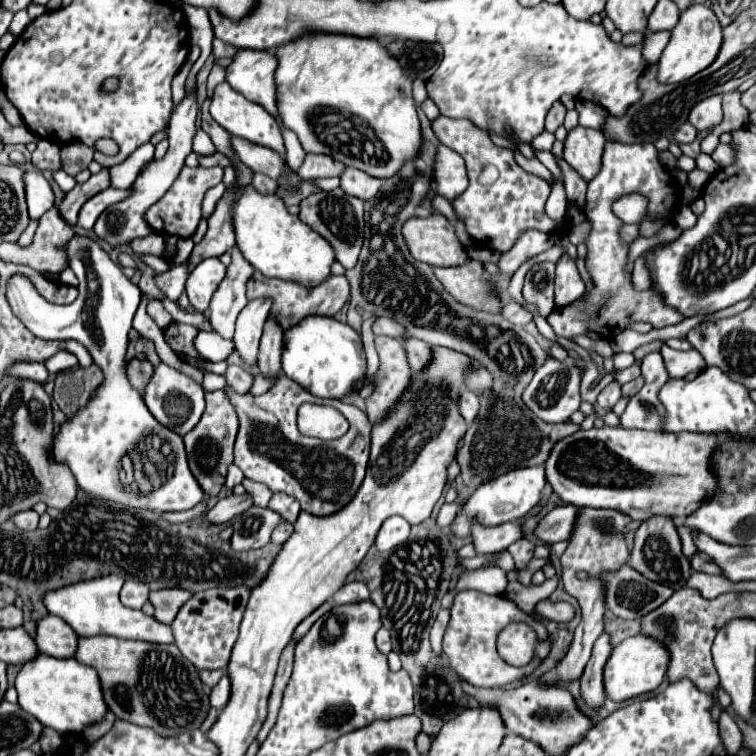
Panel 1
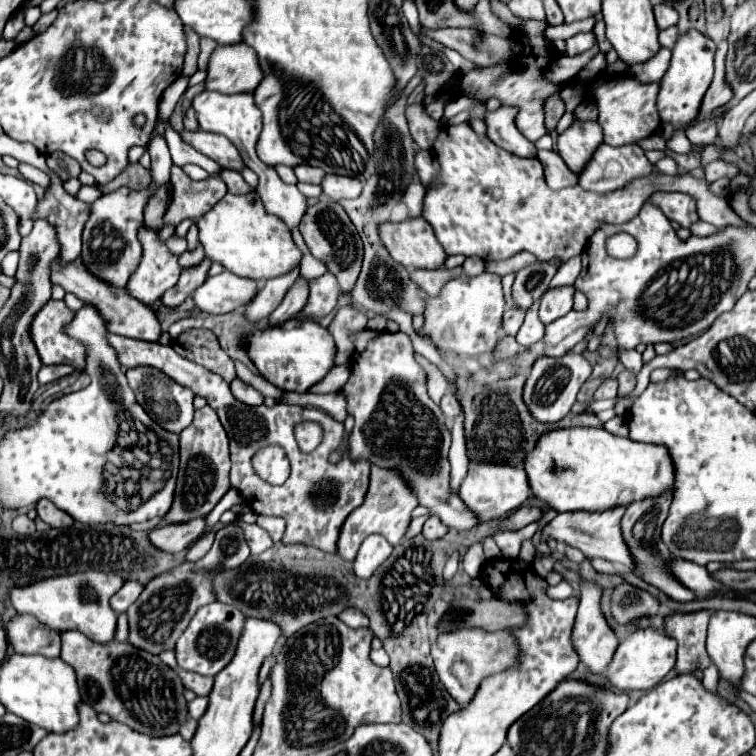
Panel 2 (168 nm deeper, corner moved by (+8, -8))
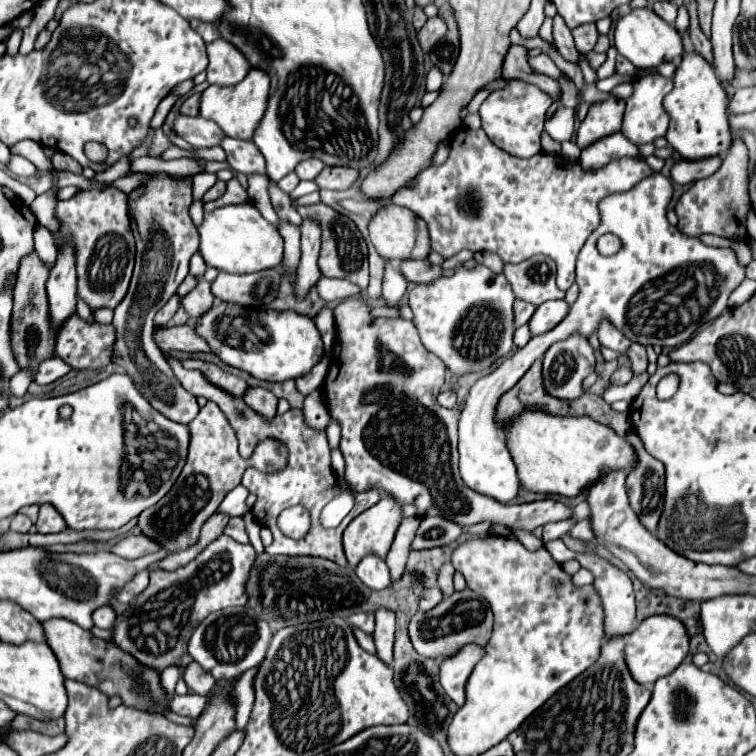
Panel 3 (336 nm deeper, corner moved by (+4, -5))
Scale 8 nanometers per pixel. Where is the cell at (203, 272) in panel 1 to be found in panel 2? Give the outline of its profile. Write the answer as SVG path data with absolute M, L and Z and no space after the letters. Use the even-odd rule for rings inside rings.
M222 271L216 277L208 277L204 285L192 295L196 307L204 313L228 313L240 305L248 305L258 293L258 281L232 277L232 273Z

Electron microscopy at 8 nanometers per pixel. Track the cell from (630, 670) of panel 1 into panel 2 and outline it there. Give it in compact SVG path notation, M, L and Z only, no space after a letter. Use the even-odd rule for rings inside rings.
M646 627L634 631L618 645L614 659L608 665L606 679L618 691L634 691L634 689L648 691L656 687L672 671L674 663L676 663L676 641L660 629Z

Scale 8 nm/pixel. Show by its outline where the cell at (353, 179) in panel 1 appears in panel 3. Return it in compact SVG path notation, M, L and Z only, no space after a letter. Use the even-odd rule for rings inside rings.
M328 166L320 172L320 176L314 182L318 184L318 188L326 188L326 190L348 190L354 182L358 182L358 170Z

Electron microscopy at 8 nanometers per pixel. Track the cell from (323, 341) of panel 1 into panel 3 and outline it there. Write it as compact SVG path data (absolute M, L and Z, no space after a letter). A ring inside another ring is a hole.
M214 302L214 306L200 318L196 332L210 344L212 352L222 362L268 382L286 382L306 376L324 356L322 336L314 320L298 312L276 312Z

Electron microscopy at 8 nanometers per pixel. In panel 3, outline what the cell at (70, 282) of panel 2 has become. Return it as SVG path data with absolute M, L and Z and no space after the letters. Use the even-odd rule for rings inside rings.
M164 326L164 330L154 328L154 340L162 352L210 352L208 342L204 342L190 326Z

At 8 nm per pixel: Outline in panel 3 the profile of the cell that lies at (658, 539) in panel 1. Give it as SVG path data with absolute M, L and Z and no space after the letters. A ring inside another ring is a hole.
M630 434L628 442L636 448L640 458L636 470L628 472L626 478L630 506L640 518L642 526L654 534L664 508L664 464L644 452L642 442L636 434Z

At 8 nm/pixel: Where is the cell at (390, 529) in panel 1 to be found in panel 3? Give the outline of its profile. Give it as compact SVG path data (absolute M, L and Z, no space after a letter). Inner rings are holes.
M368 554L358 562L356 576L372 590L382 590L390 582L388 564L384 558L376 558L376 554Z

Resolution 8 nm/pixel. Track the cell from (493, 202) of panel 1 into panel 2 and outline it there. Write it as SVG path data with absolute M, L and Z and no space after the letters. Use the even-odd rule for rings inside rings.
M468 123L450 127L448 133L434 143L438 161L440 161L440 171L434 181L426 189L424 195L424 209L422 217L432 225L436 239L444 247L446 255L478 255L482 259L508 259L514 257L520 251L528 251L536 255L538 261L552 261L558 259L560 263L566 263L568 259L580 255L584 251L586 241L594 235L594 231L602 223L626 223L630 221L644 201L656 193L656 191L682 191L688 193L696 199L698 203L698 215L702 221L708 221L716 225L718 229L724 227L740 227L744 225L742 219L732 211L726 199L720 199L712 193L708 193L708 181L706 179L696 179L692 175L658 175L650 173L646 177L638 177L632 183L628 183L622 189L616 189L612 193L588 193L580 189L580 185L568 187L564 191L552 191L546 181L544 181L544 169L536 157L518 157L512 155L500 147L496 147L486 135L476 135Z

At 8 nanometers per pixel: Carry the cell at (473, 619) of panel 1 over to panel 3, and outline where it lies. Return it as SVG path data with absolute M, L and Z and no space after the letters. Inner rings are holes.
M468 644L462 646L456 654L448 656L440 664L440 684L444 692L462 706L466 702L466 682L480 658L484 656L484 646Z

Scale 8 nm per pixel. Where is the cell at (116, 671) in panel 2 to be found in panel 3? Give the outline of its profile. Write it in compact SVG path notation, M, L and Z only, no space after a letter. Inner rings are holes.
M52 618L44 622L44 632L48 638L48 646L54 650L60 668L66 678L84 682L108 698L120 696L124 706L132 706L136 710L148 710L150 714L164 716L164 710L170 708L170 694L162 688L160 670L152 670L150 666L144 666L142 662L136 662L132 654L120 650L114 642L96 638L88 630L80 630L74 622Z

